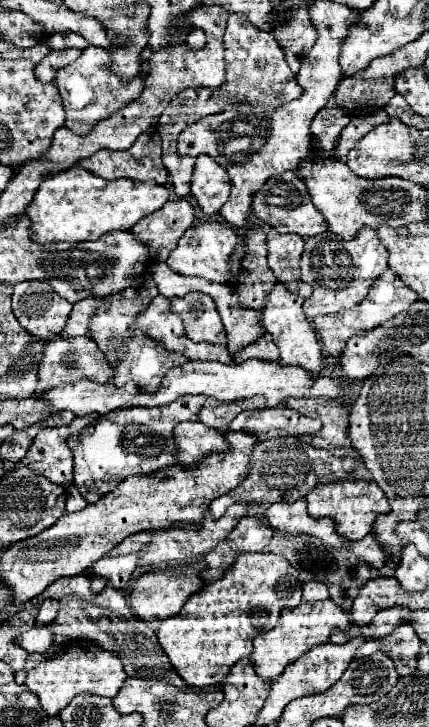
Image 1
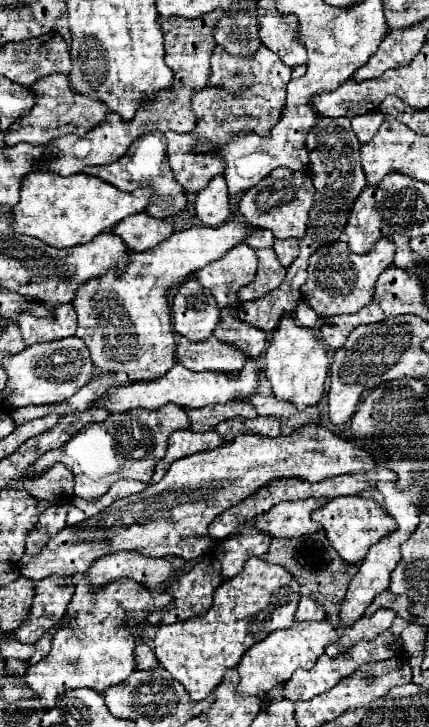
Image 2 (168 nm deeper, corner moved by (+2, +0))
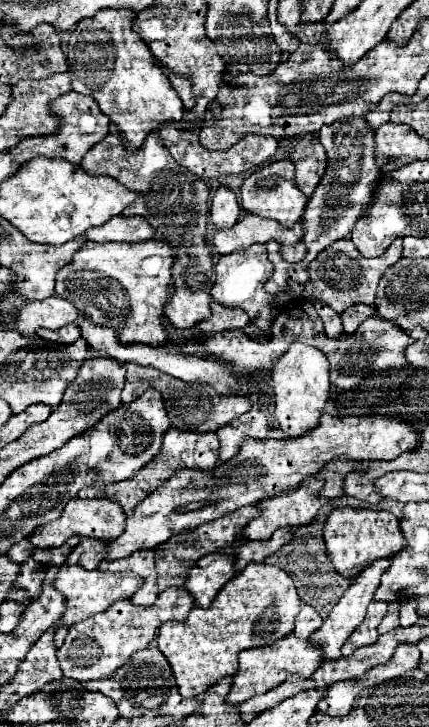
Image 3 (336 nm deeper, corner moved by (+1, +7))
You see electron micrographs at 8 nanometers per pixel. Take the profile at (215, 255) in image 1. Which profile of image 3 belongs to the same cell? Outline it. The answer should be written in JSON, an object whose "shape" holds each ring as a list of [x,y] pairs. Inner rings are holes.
{"shape":[[[257,243],[257,245],[247,247],[243,251],[223,255],[223,257],[219,257],[215,269],[217,269],[217,281],[215,281],[213,289],[211,289],[211,295],[219,297],[219,303],[225,305],[225,307],[239,307],[239,309],[243,309],[249,315],[251,323],[255,323],[259,329],[271,327],[271,321],[273,321],[273,315],[271,315],[273,295],[263,291],[263,283],[271,277],[273,265],[267,259],[265,245]]]}

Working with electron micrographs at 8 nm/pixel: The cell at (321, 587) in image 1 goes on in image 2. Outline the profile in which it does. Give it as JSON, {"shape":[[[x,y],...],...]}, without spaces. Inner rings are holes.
{"shape":[[[302,596],[294,620],[296,622],[316,622],[316,620],[324,620],[324,616],[326,616],[326,612],[322,606],[318,606],[318,602]]]}

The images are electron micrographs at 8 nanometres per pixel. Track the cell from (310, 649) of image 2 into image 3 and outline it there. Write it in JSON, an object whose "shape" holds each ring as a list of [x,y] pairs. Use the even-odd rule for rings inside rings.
{"shape":[[[295,633],[279,639],[273,645],[241,651],[239,653],[239,671],[233,679],[233,687],[227,695],[227,701],[229,703],[243,703],[243,701],[251,699],[253,695],[265,693],[265,691],[281,685],[293,673],[309,677],[319,667],[321,655],[323,655],[323,647],[317,647],[315,643],[311,643],[311,639],[307,639],[307,641],[299,639]]]}

